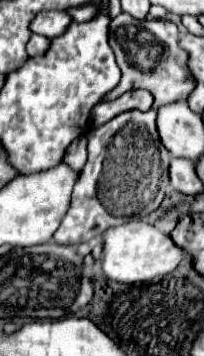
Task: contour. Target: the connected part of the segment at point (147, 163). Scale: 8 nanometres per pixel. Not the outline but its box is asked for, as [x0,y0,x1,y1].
[54,110,170,244]

